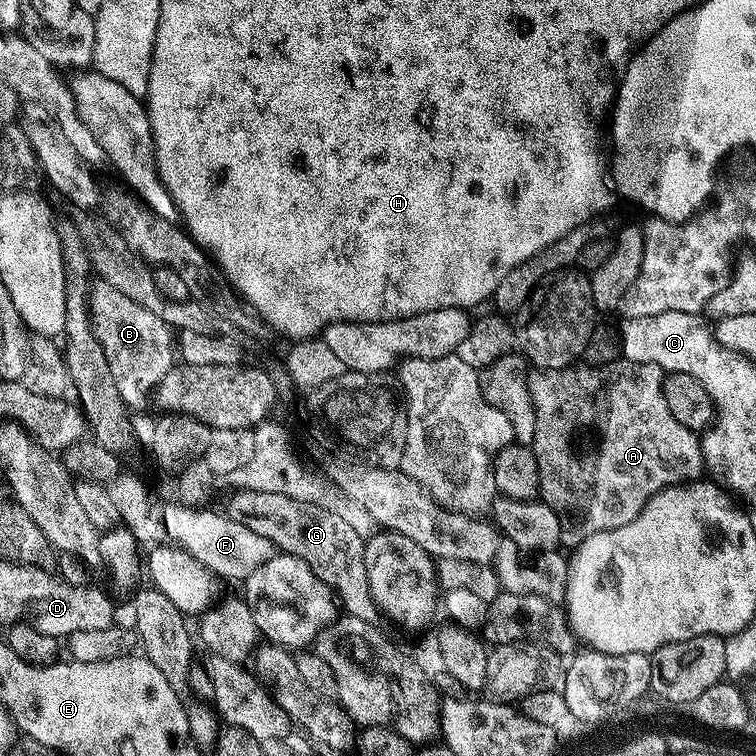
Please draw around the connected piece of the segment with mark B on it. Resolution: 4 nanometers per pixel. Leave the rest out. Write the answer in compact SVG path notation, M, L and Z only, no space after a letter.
M103 282L91 285L88 310L93 332L105 351L106 362L109 363L111 374L114 374L115 385L124 403L132 410L142 407L147 400L149 403L150 395L174 367L173 329L146 310L145 306L131 301L114 286Z

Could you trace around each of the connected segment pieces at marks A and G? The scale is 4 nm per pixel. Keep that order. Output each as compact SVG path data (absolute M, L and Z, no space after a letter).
M623 358L609 364L595 366L580 362L567 368L541 368L529 371L528 389L530 390L530 398L534 402L534 418L536 419L536 429L530 447L538 462L538 478L540 479L538 496L543 503L548 504L559 514L560 543L565 549L575 548L590 534L598 534L602 530L626 526L626 522L634 522L634 518L638 516L642 506L646 504L653 493L660 492L661 489L674 484L701 479L705 467L700 449L700 436L693 429L682 426L682 422L676 421L674 414L670 414L670 409L666 407L666 398L662 398L662 382L665 375L664 369L656 364L634 362Z
M237 491L226 514L256 534L266 537L281 553L304 559L314 574L332 587L345 613L363 622L377 623L380 615L370 598L366 579L365 537L356 532L345 515L288 498L282 494Z

